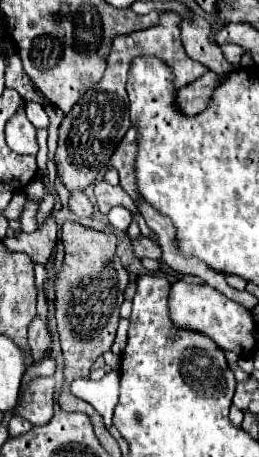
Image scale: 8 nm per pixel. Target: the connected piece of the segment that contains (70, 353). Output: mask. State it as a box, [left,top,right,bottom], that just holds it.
[56,223,128,385]

